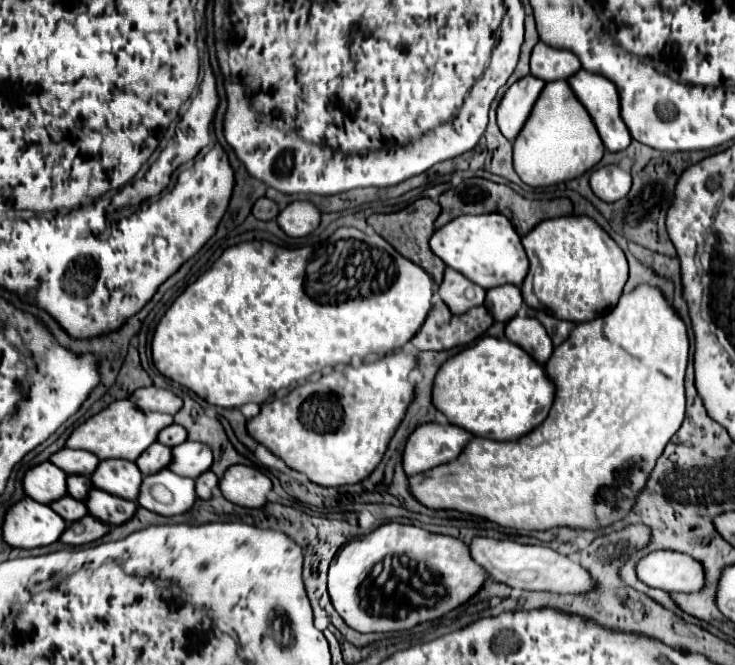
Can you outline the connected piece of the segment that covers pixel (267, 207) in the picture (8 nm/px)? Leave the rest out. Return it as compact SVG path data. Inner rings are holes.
M260 197L256 203L254 203L254 209L252 209L252 215L256 219L262 219L262 221L270 221L270 219L276 219L280 213L278 205L268 199L268 197Z

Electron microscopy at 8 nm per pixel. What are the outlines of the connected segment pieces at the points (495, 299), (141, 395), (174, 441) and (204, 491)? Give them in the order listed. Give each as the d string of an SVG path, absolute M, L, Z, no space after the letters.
M502 285L502 287L494 287L494 289L486 291L484 307L490 311L494 321L508 323L522 305L524 305L524 301L522 301L520 289L514 285Z
M142 387L142 389L136 389L130 395L130 401L140 411L144 411L144 413L158 411L158 413L176 415L182 409L182 399L176 397L172 391L160 389L160 387Z
M172 423L168 427L164 427L160 433L158 433L158 443L164 443L166 447L176 447L180 443L186 441L186 429L182 429L180 425Z
M206 471L202 473L198 479L196 479L196 495L200 499L210 499L212 495L212 489L218 485L218 477L212 473L212 471Z

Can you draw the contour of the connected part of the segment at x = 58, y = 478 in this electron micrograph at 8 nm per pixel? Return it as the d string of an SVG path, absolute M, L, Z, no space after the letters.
M44 461L26 471L22 487L30 499L48 505L54 499L66 495L66 473L52 465L50 461Z

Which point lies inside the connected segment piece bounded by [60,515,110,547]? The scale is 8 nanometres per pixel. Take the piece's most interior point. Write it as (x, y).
(86, 530)

